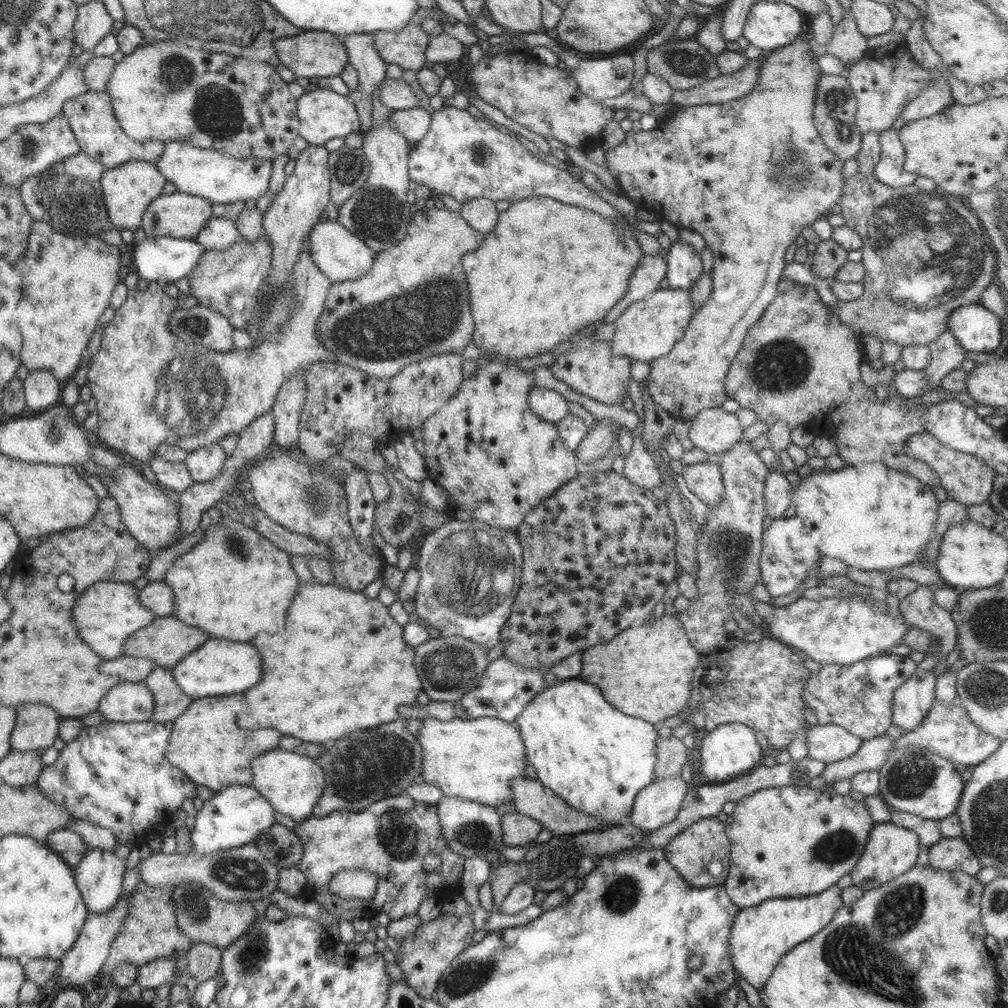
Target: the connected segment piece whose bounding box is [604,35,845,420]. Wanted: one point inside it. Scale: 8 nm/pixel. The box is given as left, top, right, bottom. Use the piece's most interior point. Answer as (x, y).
(748, 175)

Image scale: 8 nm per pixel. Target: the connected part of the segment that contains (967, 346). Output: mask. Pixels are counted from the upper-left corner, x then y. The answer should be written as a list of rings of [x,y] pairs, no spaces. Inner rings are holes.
[[[980,302],[956,308],[948,317],[947,328],[967,352],[987,352],[1000,346],[1004,322]]]

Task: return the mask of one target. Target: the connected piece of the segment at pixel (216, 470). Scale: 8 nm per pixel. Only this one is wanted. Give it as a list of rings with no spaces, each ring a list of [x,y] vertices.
[[[216,443],[193,450],[183,463],[187,466],[191,477],[196,482],[211,481],[222,472],[226,453]]]

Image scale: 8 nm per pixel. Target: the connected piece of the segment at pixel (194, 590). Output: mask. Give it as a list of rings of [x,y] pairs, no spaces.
[[[222,517],[220,522],[210,525],[200,542],[174,561],[173,567],[161,581],[167,583],[173,592],[172,616],[208,633],[210,639],[232,640],[236,643],[250,642],[258,632],[278,634],[284,628],[286,610],[301,582],[292,569],[287,552],[262,533],[246,528],[243,522],[236,522],[231,517]]]

